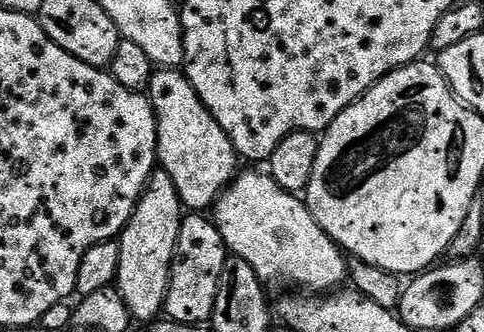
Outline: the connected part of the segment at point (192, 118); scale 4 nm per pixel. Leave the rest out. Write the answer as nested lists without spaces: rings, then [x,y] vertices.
[[[155,70],[151,73],[149,99],[157,126],[157,164],[173,178],[184,209],[207,210],[223,195],[237,175],[241,164],[233,142],[221,130],[213,114],[201,102],[194,86],[179,70]]]

